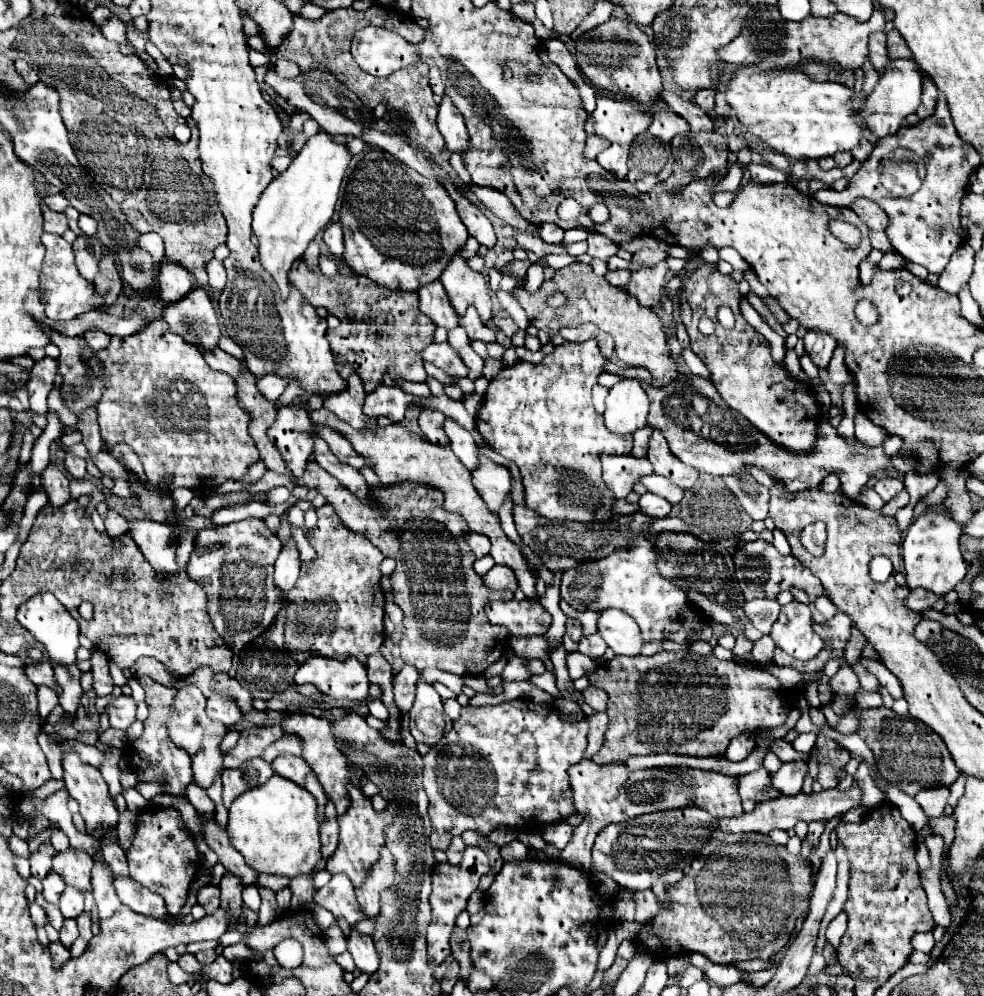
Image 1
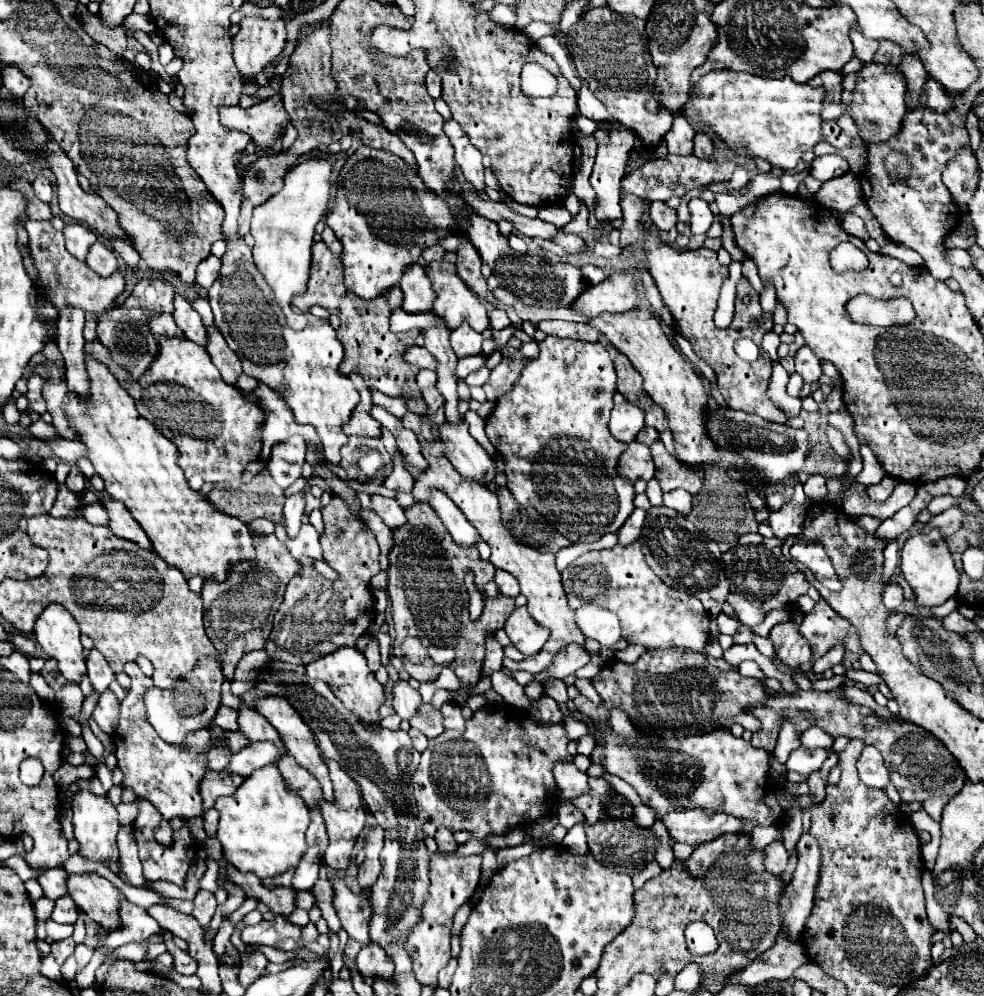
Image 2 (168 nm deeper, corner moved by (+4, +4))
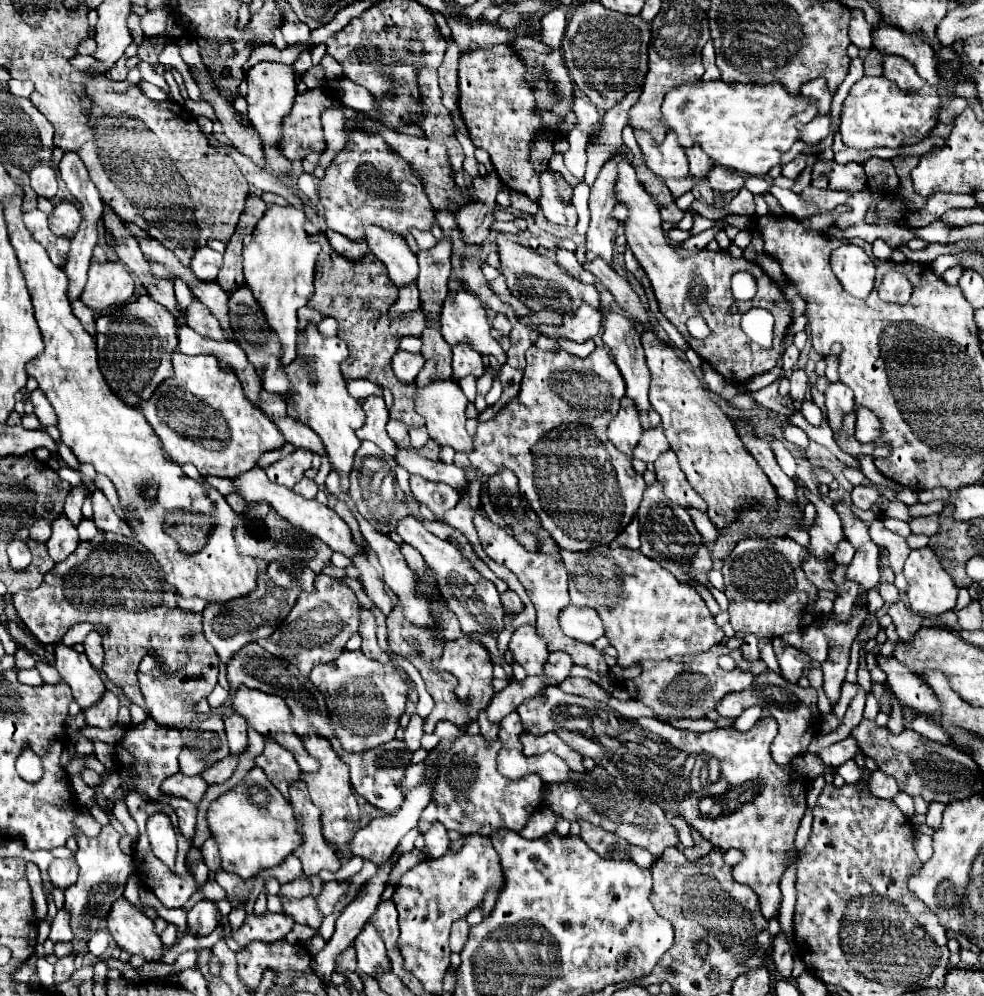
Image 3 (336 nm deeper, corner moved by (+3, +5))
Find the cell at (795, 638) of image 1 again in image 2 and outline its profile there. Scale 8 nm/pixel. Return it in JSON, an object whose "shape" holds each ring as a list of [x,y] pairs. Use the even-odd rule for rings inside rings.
{"shape":[[[784,621],[774,625],[770,631],[770,639],[774,643],[780,661],[790,669],[800,667],[812,657],[810,641],[800,633],[800,625],[794,621]]]}

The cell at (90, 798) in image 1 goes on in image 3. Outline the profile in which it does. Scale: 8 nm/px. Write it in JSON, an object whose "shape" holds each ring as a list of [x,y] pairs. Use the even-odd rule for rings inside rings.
{"shape":[[[111,824],[105,826],[97,838],[87,838],[83,834],[77,836],[79,850],[75,858],[79,862],[79,880],[65,890],[65,910],[71,912],[71,930],[75,940],[87,942],[89,936],[99,930],[101,918],[109,914],[113,902],[125,892],[127,878],[133,872],[133,860],[121,852],[119,838],[119,832]]]}

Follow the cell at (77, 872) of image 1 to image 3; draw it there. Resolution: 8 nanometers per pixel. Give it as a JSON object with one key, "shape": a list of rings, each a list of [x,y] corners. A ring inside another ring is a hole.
{"shape":[[[119,898],[119,902],[115,902],[105,922],[117,946],[125,952],[141,956],[145,962],[163,960],[165,946],[161,938],[155,934],[153,922],[125,898]]]}

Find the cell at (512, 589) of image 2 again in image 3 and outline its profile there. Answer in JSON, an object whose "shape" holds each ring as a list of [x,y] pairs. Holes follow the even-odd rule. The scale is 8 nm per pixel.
{"shape":[[[507,590],[507,592],[501,594],[501,604],[507,610],[507,614],[519,614],[525,608],[525,604],[521,602],[521,598],[513,590]]]}

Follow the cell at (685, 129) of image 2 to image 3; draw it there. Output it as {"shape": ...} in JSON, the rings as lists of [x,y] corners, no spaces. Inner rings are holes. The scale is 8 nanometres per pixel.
{"shape":[[[693,146],[691,150],[687,150],[687,158],[689,158],[691,174],[695,178],[707,178],[707,172],[713,168],[713,162],[707,160],[707,154],[703,154],[703,150],[699,150],[699,146]]]}

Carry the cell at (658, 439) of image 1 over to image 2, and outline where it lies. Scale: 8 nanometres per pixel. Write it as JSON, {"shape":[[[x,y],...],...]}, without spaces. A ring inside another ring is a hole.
{"shape":[[[654,441],[650,445],[654,463],[656,463],[656,473],[654,477],[658,479],[662,491],[672,491],[672,489],[686,489],[690,493],[698,493],[702,487],[702,475],[696,469],[688,469],[684,463],[680,463],[674,455],[670,455],[660,441]]]}

